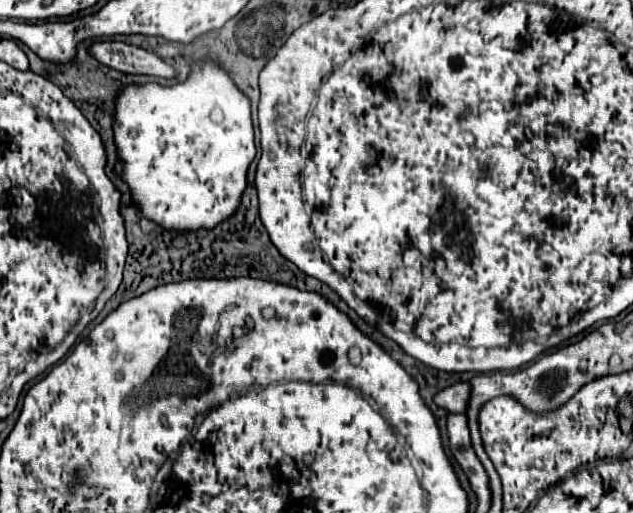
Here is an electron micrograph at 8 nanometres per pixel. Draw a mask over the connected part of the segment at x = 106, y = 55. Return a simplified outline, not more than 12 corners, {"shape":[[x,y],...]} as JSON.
{"shape":[[121,41],[91,47],[103,65],[127,75],[175,79],[159,55]]}

